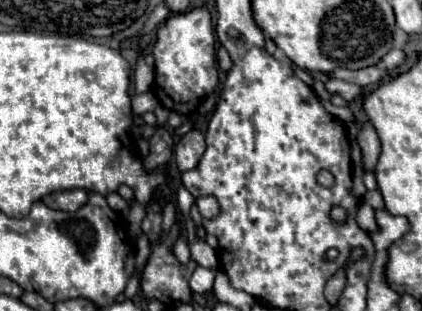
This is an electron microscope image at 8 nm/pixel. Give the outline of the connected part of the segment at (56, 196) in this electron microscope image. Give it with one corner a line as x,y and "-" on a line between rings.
71,189
71,191
55,191
43,199
43,203
51,209
59,211
77,211
89,201
89,193
83,189

